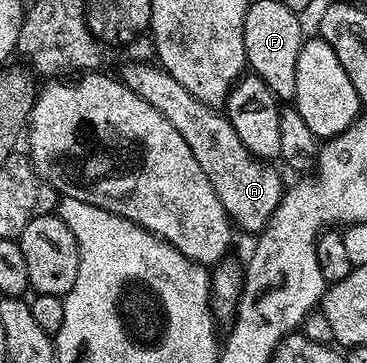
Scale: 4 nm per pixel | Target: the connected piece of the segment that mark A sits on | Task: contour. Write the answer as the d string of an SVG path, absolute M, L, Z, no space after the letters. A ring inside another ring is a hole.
M136 62L125 68L122 80L135 94L142 96L146 104L158 108L158 112L162 112L162 116L166 116L166 120L178 128L182 140L190 144L194 160L198 160L202 172L206 172L206 180L214 184L214 192L218 192L218 200L222 200L229 219L239 229L241 226L253 232L263 230L268 225L268 218L278 208L286 189L286 182L280 179L279 172L272 167L275 165L253 156L250 148L238 140L238 132L234 132L227 117L219 109L202 104L202 100L190 96L190 92L186 92L186 88L182 88L182 84L178 84L178 80L174 80L174 76L170 76L163 66Z

